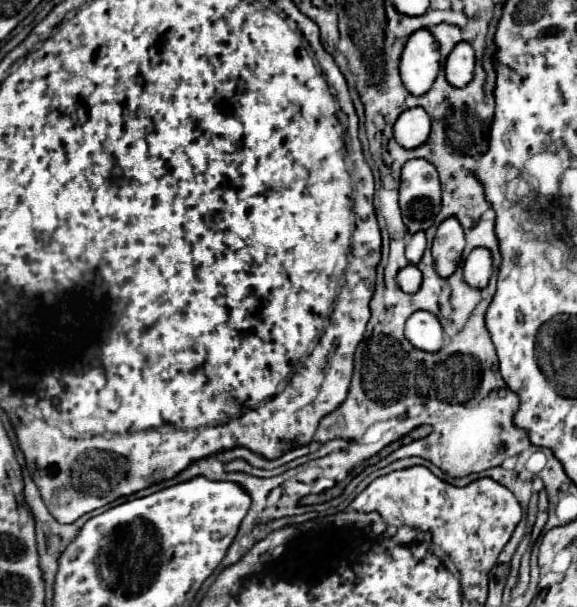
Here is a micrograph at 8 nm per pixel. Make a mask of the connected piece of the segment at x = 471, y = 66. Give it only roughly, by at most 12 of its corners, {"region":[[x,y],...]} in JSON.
{"region":[[459,43],[445,63],[447,81],[465,87],[473,81],[475,51]]}

